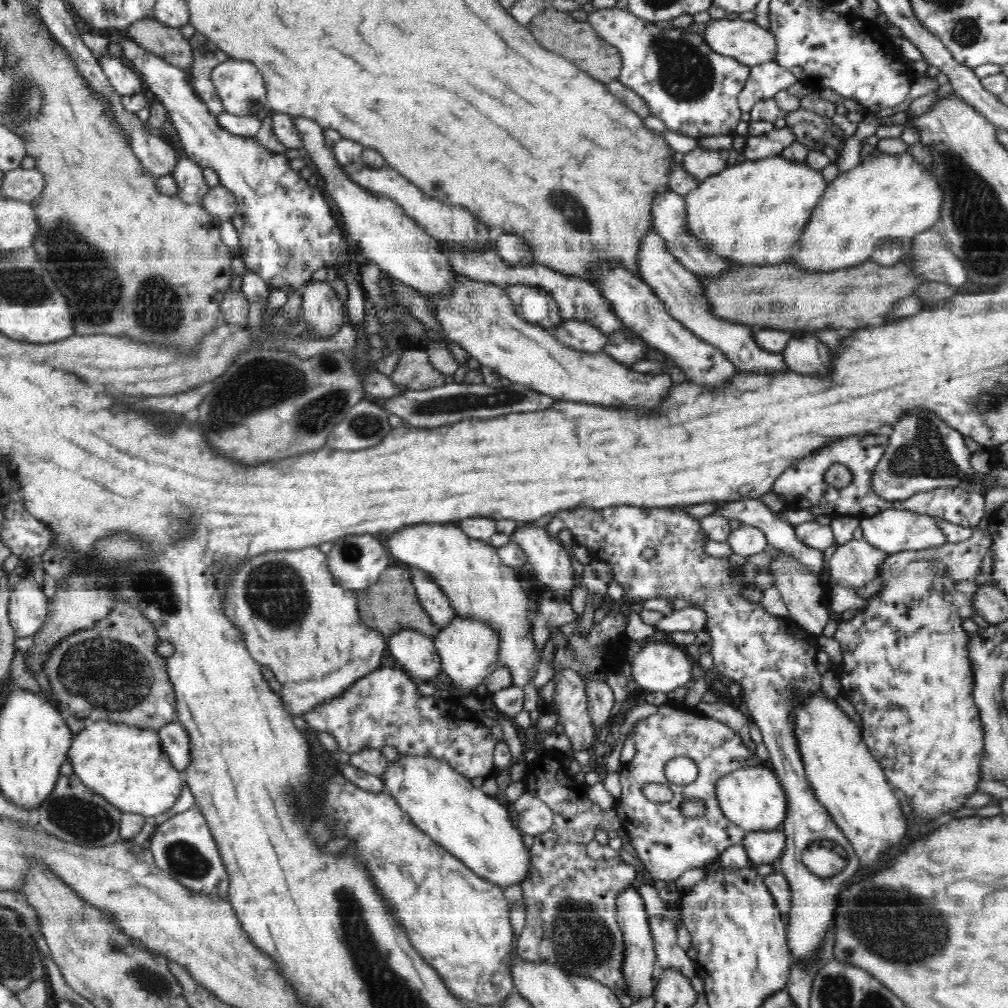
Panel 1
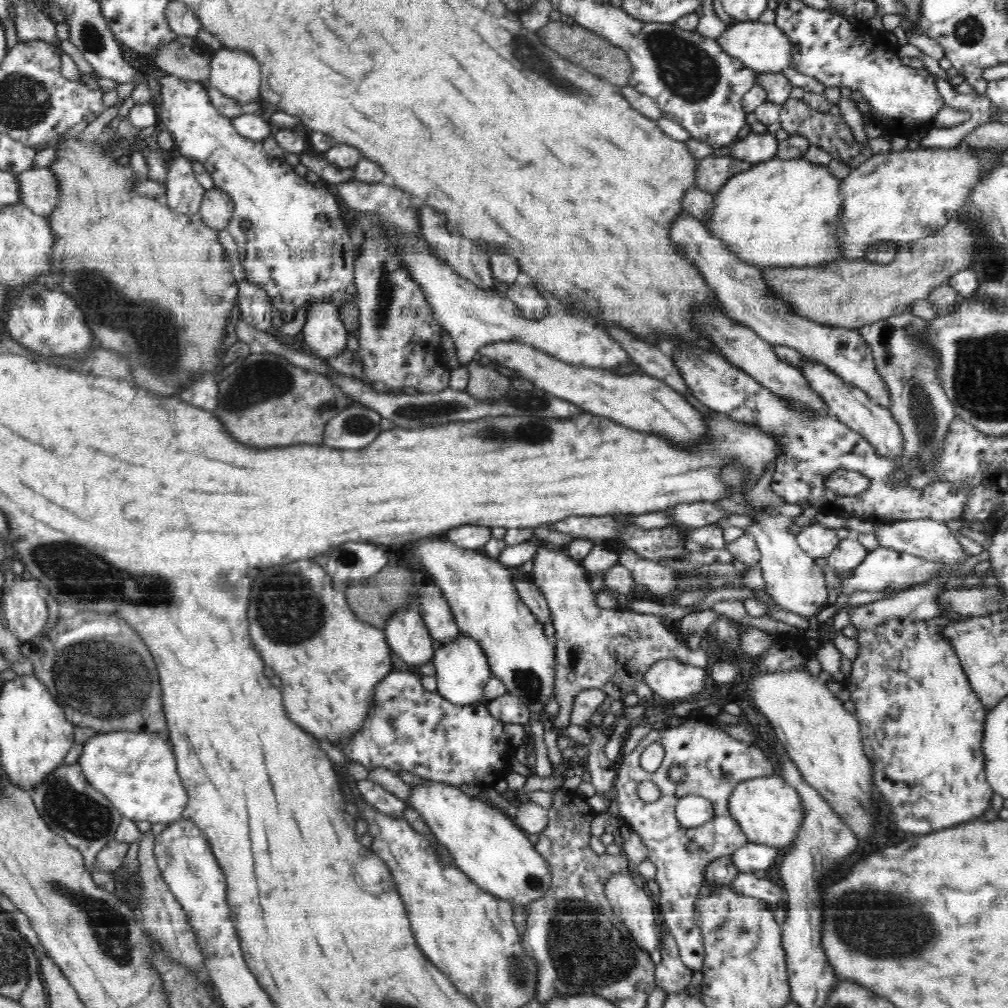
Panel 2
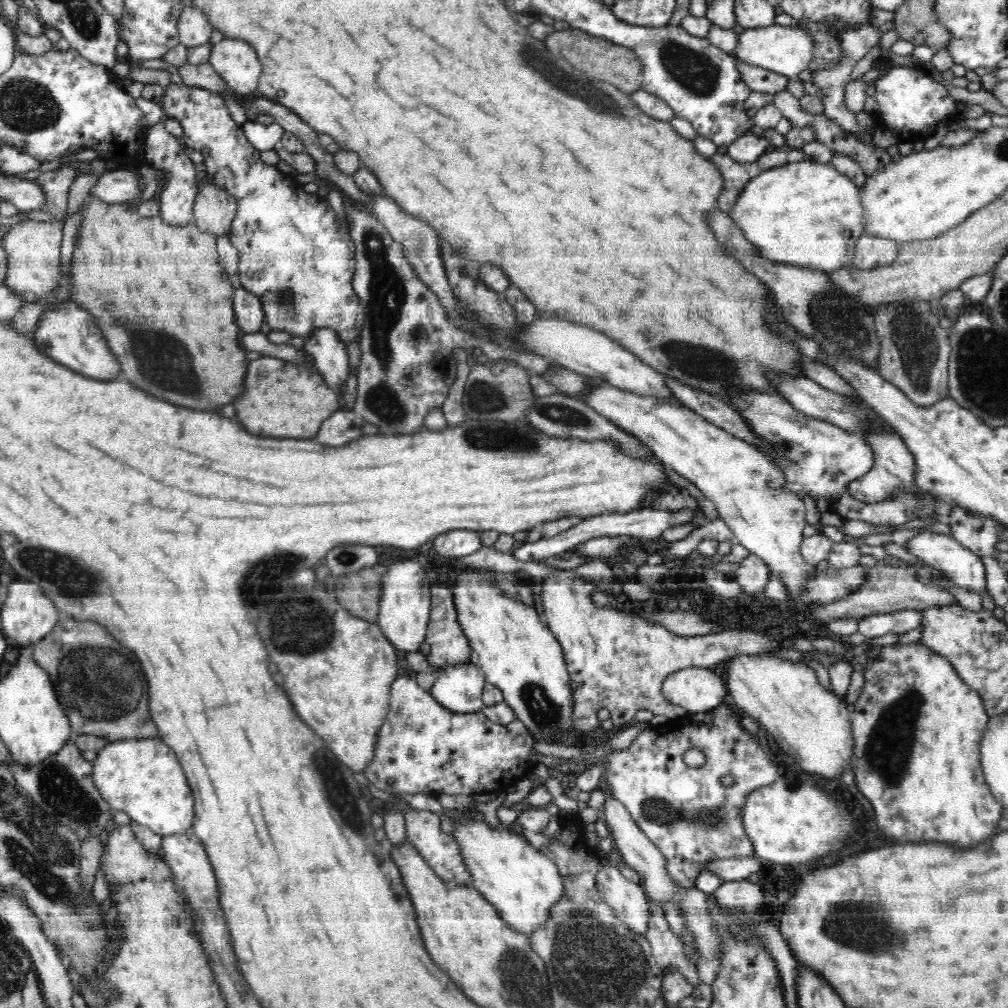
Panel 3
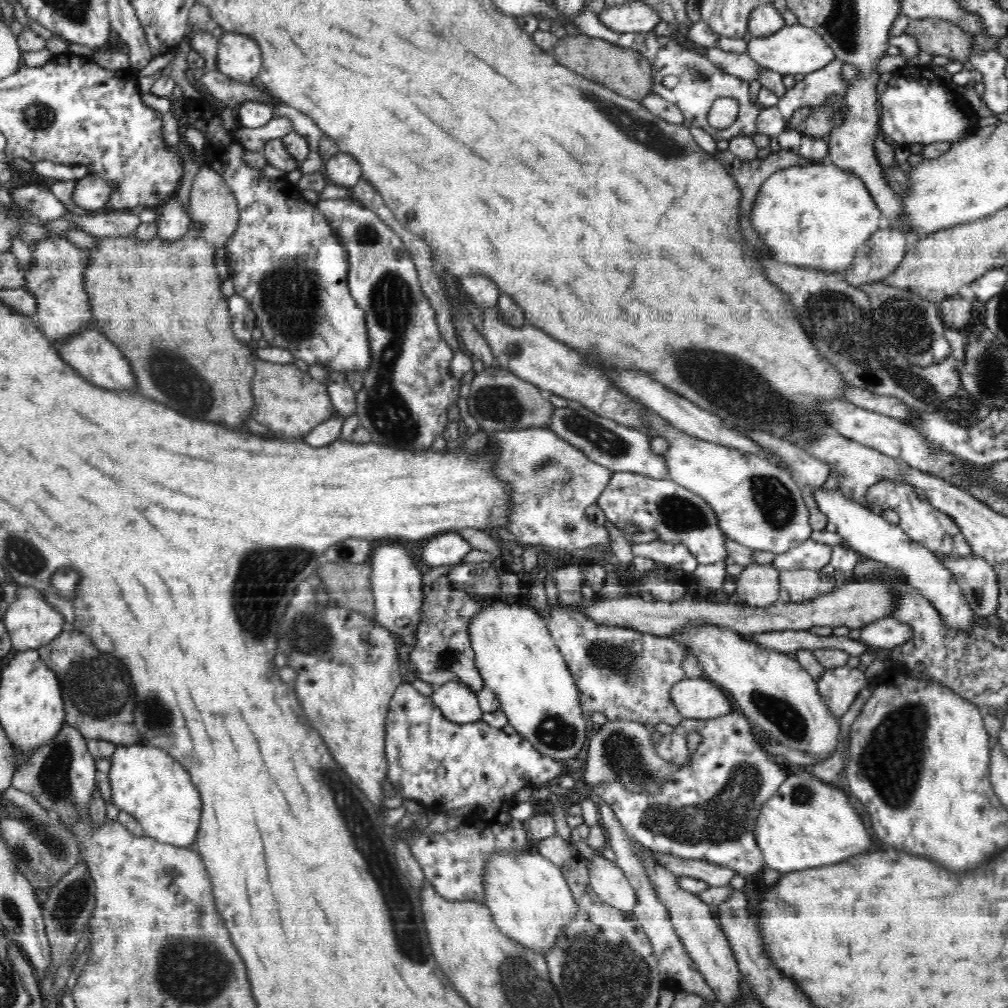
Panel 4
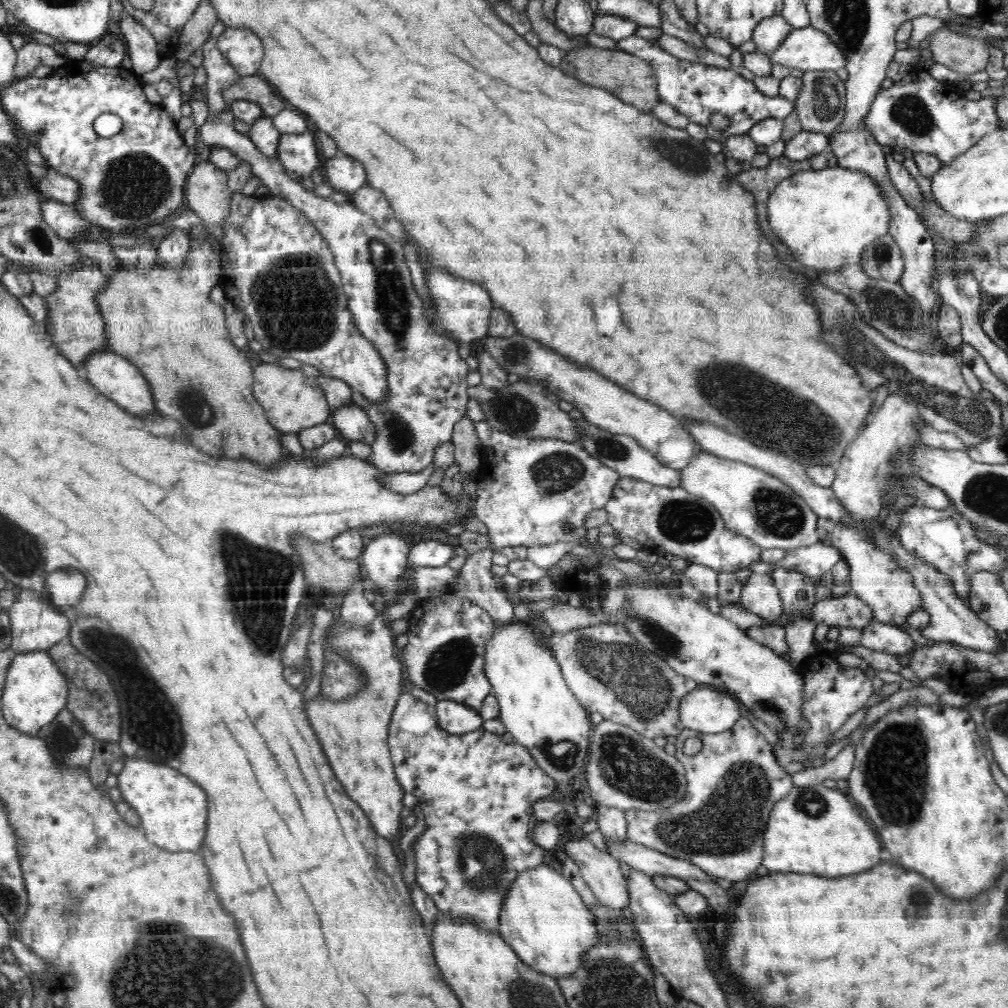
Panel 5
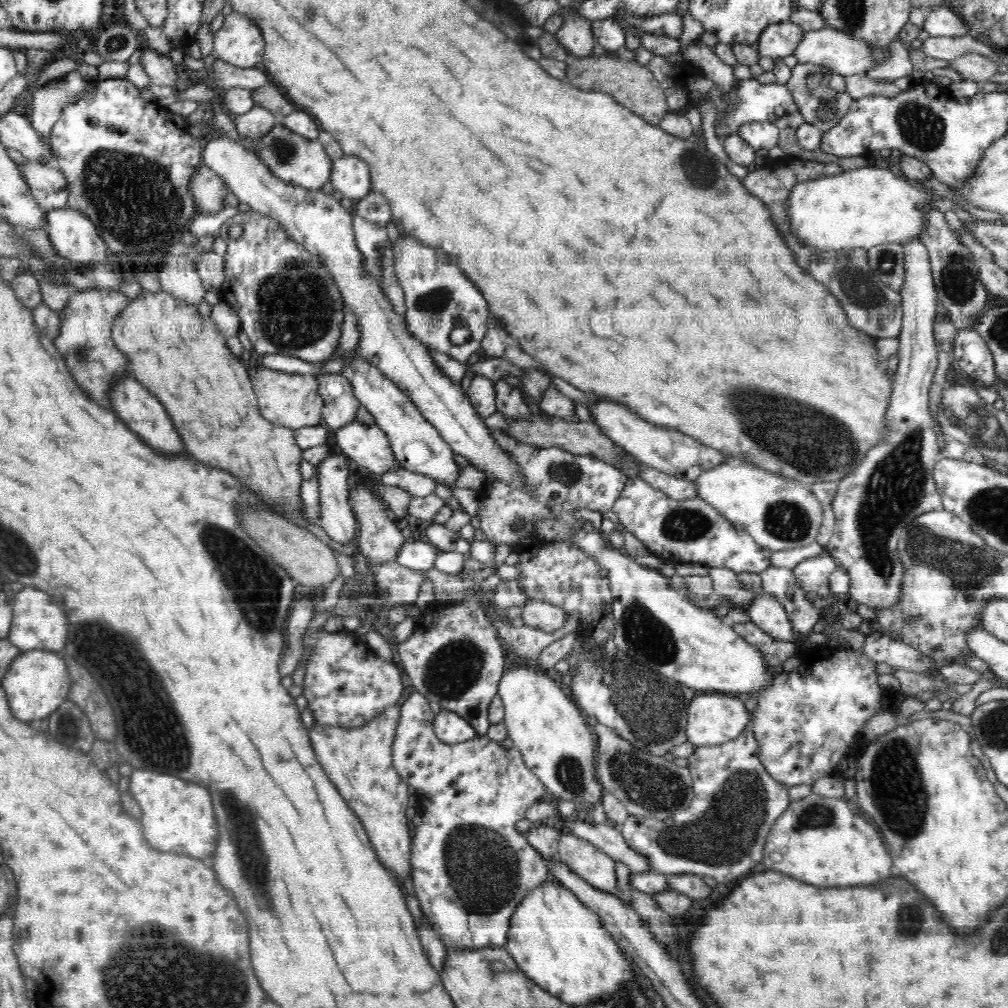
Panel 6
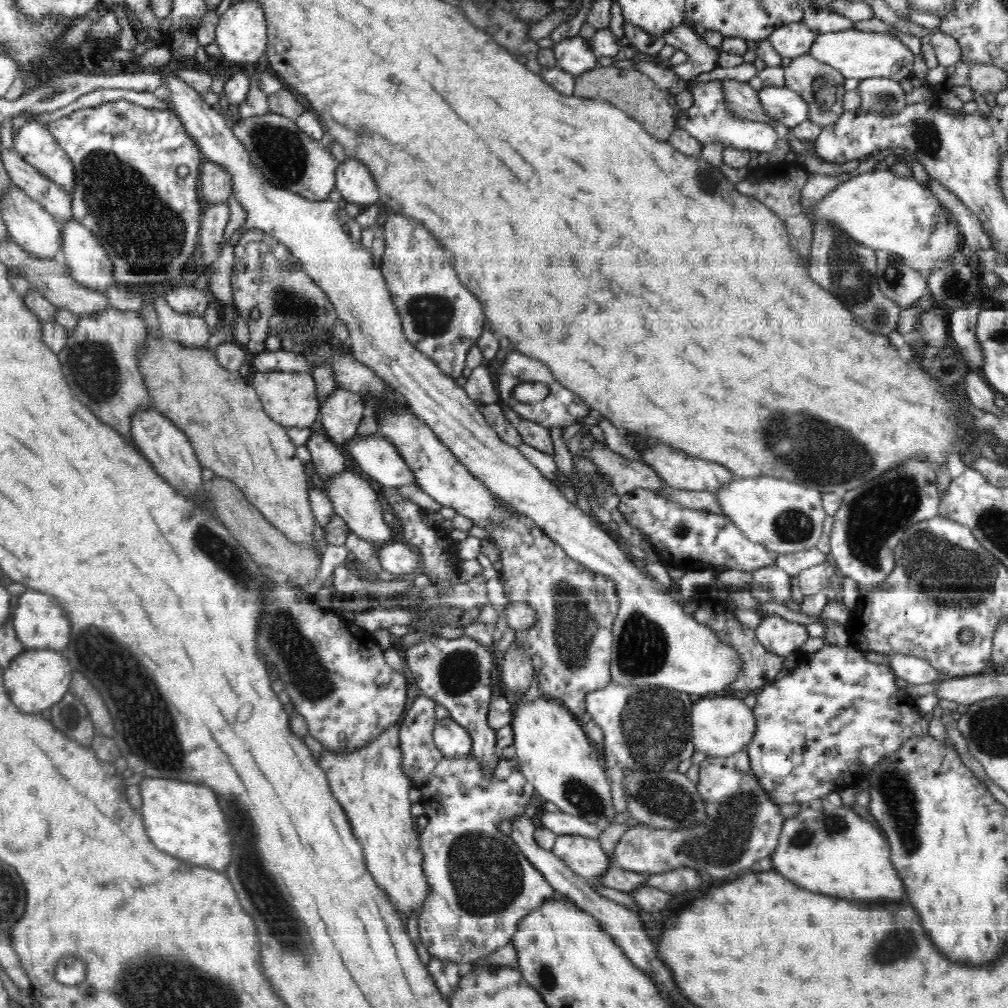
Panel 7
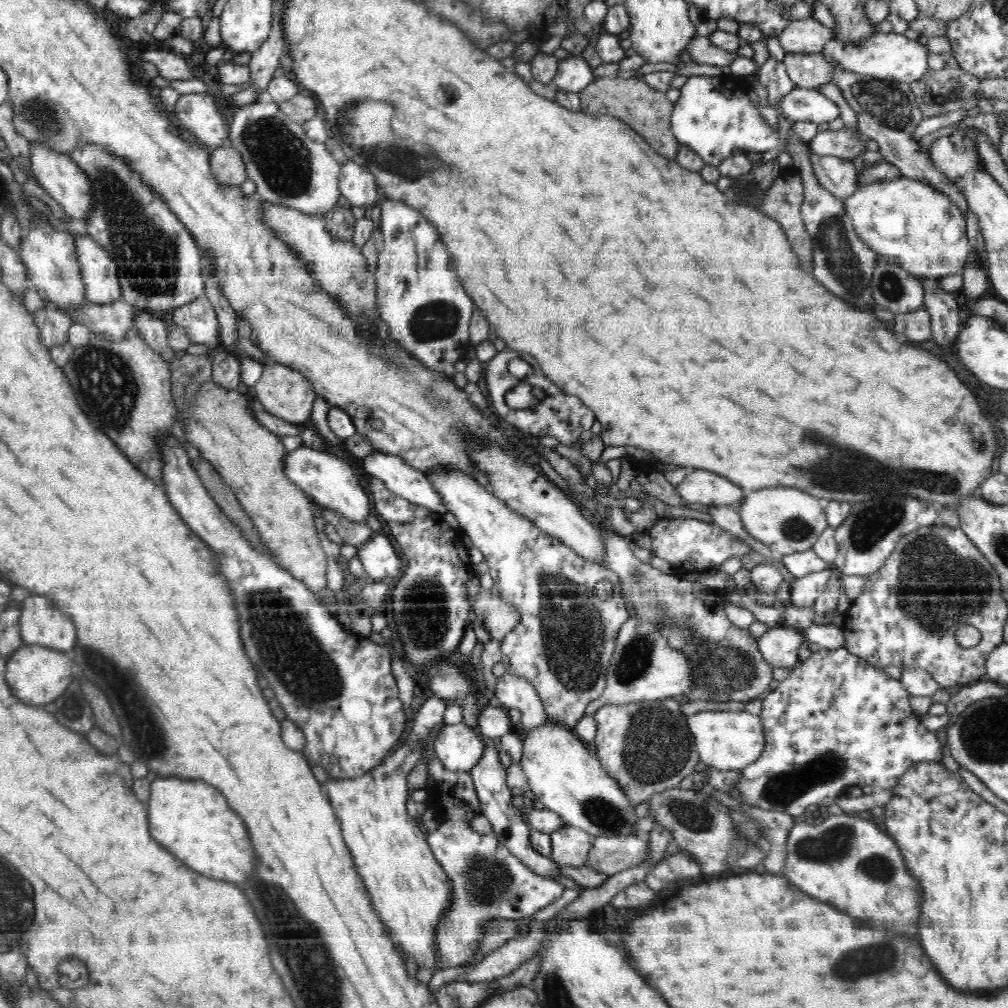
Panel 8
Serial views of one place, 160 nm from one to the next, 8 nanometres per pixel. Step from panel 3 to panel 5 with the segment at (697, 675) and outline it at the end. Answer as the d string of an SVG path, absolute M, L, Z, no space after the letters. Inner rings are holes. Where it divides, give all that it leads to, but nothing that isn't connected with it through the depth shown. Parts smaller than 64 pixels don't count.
M707 685L698 686L680 700L682 725L704 734L730 730L745 715L735 697Z

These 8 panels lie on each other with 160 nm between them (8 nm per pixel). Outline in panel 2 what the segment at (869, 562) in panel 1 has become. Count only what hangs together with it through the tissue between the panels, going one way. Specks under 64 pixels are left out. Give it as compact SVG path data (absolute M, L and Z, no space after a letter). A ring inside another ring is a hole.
M854 536L845 538L838 543L836 550L826 557L827 564L835 568L838 577L845 579L853 573L853 570L867 557L868 553L869 550L858 543Z

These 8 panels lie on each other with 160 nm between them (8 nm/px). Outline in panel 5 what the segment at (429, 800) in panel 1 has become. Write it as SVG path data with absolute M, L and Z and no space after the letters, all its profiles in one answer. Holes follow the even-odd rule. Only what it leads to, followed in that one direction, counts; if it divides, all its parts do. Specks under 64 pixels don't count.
M552 860L521 871L516 876L512 886L508 888L508 894L505 895L498 919L500 919L498 934L508 943L508 946L512 947L512 950L515 950L520 960L526 962L532 970L547 974L554 979L572 975L572 972L580 966L580 958L588 950L588 946L596 946L598 942L597 923L590 909L572 887L570 880L562 875L558 865Z

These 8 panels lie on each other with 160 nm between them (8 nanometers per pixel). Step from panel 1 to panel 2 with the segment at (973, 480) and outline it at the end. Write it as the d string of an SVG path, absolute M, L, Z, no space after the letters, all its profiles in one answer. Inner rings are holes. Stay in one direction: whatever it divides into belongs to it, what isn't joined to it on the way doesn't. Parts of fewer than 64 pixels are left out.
M908 309L904 313L858 328L874 352L876 370L888 384L889 400L892 401L889 410L900 425L900 434L904 437L901 458L896 460L896 467L888 478L892 485L909 484L914 488L924 488L937 482L939 476L931 470L931 464L940 456L944 448L944 435L956 417L948 396L942 392L940 382L936 382L936 366L932 366L932 354L920 346L924 330L928 330L928 322Z

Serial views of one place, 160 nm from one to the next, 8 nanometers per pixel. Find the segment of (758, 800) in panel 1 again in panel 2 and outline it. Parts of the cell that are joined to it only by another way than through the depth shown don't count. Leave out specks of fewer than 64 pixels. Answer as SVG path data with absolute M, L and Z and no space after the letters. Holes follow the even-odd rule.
M778 774L750 778L738 782L733 788L732 795L728 799L728 810L749 842L786 851L796 840L796 834L800 832L800 826L804 822L804 806L800 804L800 796L792 788Z

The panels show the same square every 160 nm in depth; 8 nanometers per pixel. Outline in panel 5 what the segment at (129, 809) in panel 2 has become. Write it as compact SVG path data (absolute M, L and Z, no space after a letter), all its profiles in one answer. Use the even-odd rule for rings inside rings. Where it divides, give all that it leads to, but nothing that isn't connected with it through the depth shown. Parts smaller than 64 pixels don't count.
M123 757L123 769L117 774L121 796L136 809L146 838L172 852L200 851L206 834L207 794L179 770L148 758Z

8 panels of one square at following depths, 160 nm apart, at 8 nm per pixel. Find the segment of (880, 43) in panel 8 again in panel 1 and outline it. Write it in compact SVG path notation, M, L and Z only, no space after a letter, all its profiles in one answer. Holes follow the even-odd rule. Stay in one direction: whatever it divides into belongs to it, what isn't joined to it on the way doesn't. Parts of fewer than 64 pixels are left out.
M739 18L734 20L712 19L708 22L708 26L706 26L706 30L702 35L712 51L725 57L735 58L738 62L749 67L758 66L758 64L764 64L764 62L776 61L776 52L778 52L776 37L772 34L772 31L758 26L758 23L754 20L744 21Z

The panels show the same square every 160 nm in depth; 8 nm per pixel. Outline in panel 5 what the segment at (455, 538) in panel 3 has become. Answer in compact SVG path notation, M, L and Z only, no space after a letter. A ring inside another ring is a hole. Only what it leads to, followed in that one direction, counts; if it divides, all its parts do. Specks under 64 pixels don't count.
M422 539L411 547L407 557L414 567L435 567L446 565L454 556L456 552L448 543Z

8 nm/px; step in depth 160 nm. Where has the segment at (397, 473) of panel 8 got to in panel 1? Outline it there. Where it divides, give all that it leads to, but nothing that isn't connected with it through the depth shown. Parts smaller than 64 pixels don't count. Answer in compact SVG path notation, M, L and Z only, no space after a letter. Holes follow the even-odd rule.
M308 280L304 285L303 293L303 304L302 304L302 315L304 319L307 320L307 330L315 331L316 334L327 334L327 337L334 336L340 326L344 324L345 321L345 306L341 300L337 297L336 291L331 287L329 281L316 281L312 283L311 280Z

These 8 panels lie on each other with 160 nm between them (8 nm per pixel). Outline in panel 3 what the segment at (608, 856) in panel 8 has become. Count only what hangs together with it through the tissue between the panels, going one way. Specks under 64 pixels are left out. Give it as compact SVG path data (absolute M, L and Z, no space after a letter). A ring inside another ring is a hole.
M723 704L718 712L686 713L664 722L664 726L645 729L627 749L607 754L603 760L606 764L603 781L606 790L627 808L642 832L660 849L670 869L668 873L680 887L694 887L696 878L711 860L755 854L742 822L744 802L754 790L776 782L780 772L758 742L744 732L740 716L727 705ZM690 748L704 754L706 760L702 766L693 768L684 763L683 754ZM726 774L734 777L732 786L722 786L720 779Z

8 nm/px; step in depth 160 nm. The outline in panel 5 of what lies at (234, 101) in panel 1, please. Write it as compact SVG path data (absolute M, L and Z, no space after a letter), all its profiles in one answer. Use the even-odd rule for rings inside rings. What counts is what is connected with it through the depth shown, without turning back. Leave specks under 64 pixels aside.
M244 27L226 28L217 38L220 52L232 63L236 73L254 75L260 70L264 47L260 37Z

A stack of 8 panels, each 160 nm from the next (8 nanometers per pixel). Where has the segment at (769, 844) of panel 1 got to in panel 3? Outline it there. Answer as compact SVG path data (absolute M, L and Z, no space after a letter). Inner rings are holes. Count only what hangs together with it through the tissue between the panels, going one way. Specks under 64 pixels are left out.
M756 854L740 856L740 858L720 858L718 861L708 862L705 870L709 870L712 874L719 874L726 882L742 880L760 870L762 866L760 859Z

